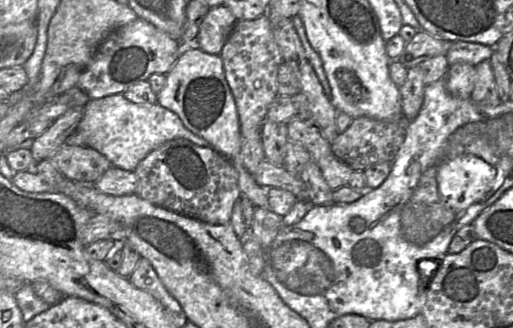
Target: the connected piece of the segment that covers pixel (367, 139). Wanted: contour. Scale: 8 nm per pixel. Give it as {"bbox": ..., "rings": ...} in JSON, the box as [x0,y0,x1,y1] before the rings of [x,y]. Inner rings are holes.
{"bbox":[330,113,409,171],"rings":[[[403,113],[388,119],[362,116],[354,118],[346,131],[339,133],[330,143],[333,155],[353,170],[364,171],[372,164],[393,162],[405,140],[409,120]]]}

